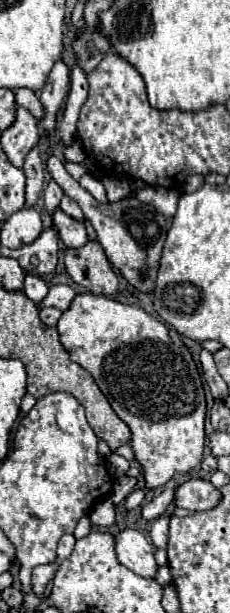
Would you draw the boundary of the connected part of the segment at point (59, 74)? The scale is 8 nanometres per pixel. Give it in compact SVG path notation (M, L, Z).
M58 60L48 76L48 82L40 94L40 100L44 104L44 110L46 110L46 116L44 120L40 122L42 124L42 130L44 132L52 132L54 130L54 124L56 124L56 112L60 110L60 106L64 104L66 96L68 96L68 90L70 90L70 70L68 66L64 64L64 60Z

